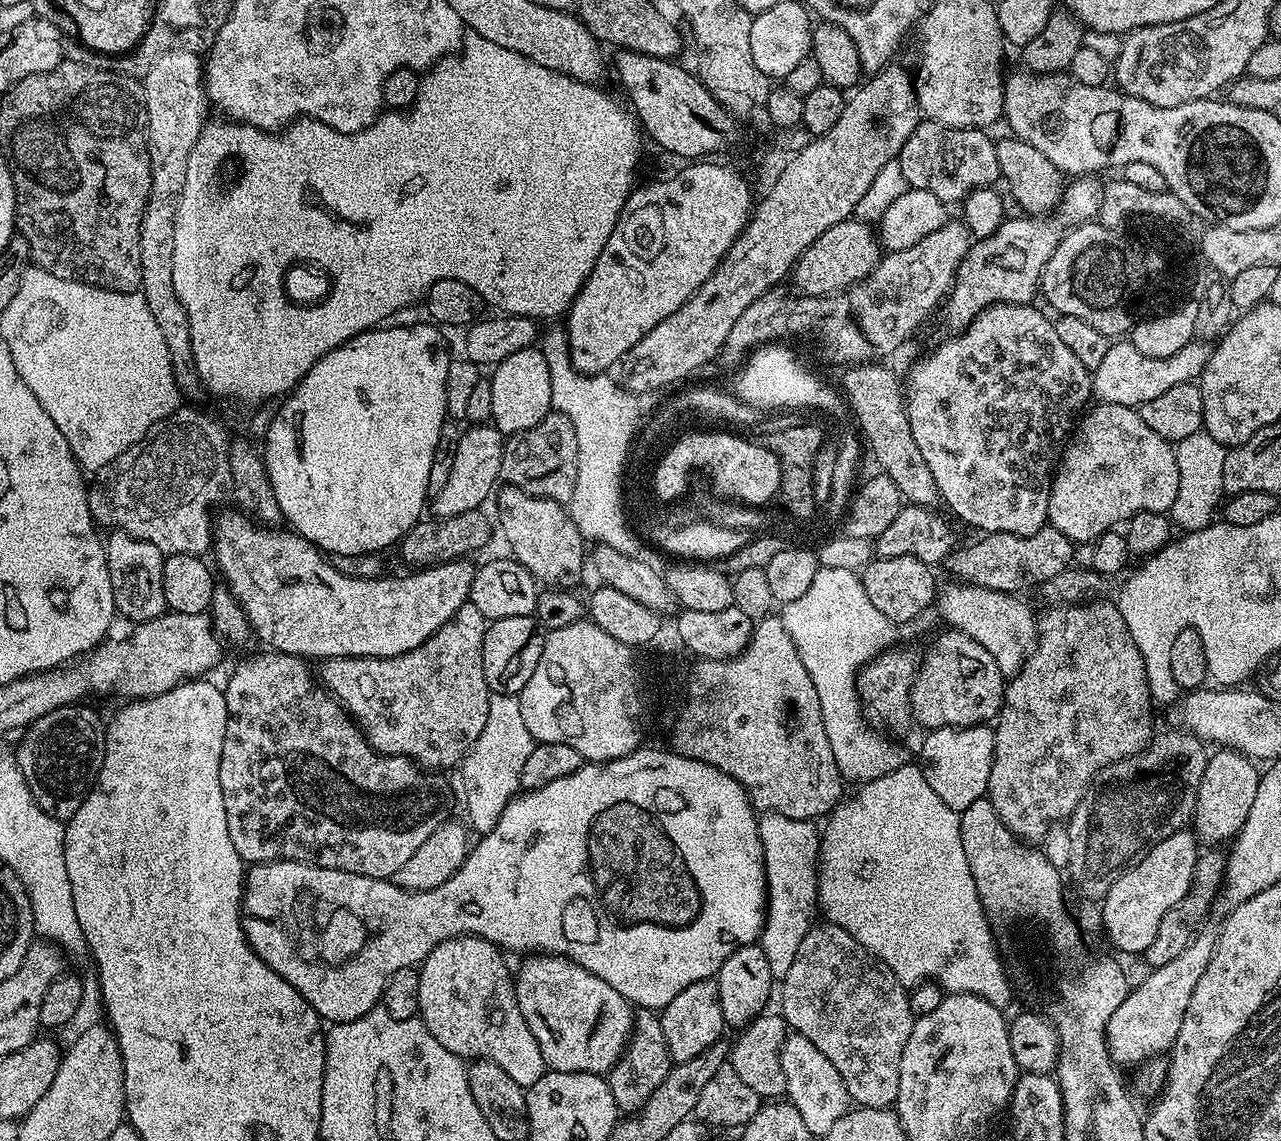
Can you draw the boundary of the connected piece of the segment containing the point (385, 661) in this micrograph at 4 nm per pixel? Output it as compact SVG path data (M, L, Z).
M472 603L463 604L445 624L435 632L429 640L422 642L414 650L410 650L401 656L341 656L339 658L328 658L323 661L324 664L318 668L318 680L321 685L331 695L335 696L336 701L341 704L344 711L355 720L360 731L368 740L369 746L381 756L406 756L409 760L415 762L424 770L444 770L440 768L452 768L461 763L464 757L468 755L469 750L478 742L478 734L482 734L482 729L486 726L486 714L490 714L490 693L486 674L482 670L482 642L486 638L486 630L490 621L484 617L482 610Z

